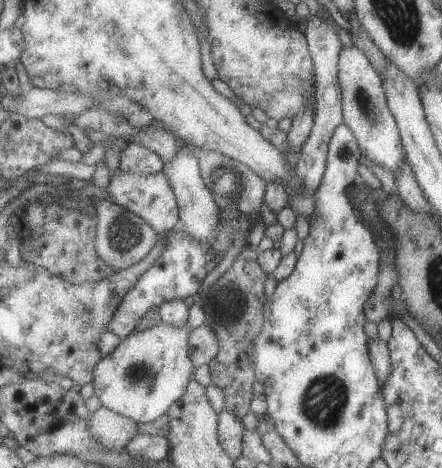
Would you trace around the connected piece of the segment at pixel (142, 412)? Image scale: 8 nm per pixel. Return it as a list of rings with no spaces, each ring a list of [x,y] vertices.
[[[160,322],[123,338],[95,367],[92,384],[102,406],[136,422],[153,422],[167,414],[170,405],[179,400],[194,379],[196,366],[192,364],[188,348],[192,330],[194,328],[188,322],[184,326]]]

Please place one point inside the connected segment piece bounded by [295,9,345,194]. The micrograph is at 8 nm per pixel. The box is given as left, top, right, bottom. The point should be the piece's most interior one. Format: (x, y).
(324, 45)

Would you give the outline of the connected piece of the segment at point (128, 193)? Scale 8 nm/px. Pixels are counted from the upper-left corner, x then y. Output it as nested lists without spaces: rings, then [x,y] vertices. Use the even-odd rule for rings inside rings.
[[[117,168],[113,174],[109,174],[109,182],[105,186],[110,201],[148,221],[160,236],[180,226],[176,196],[163,171],[140,176],[122,172]]]

